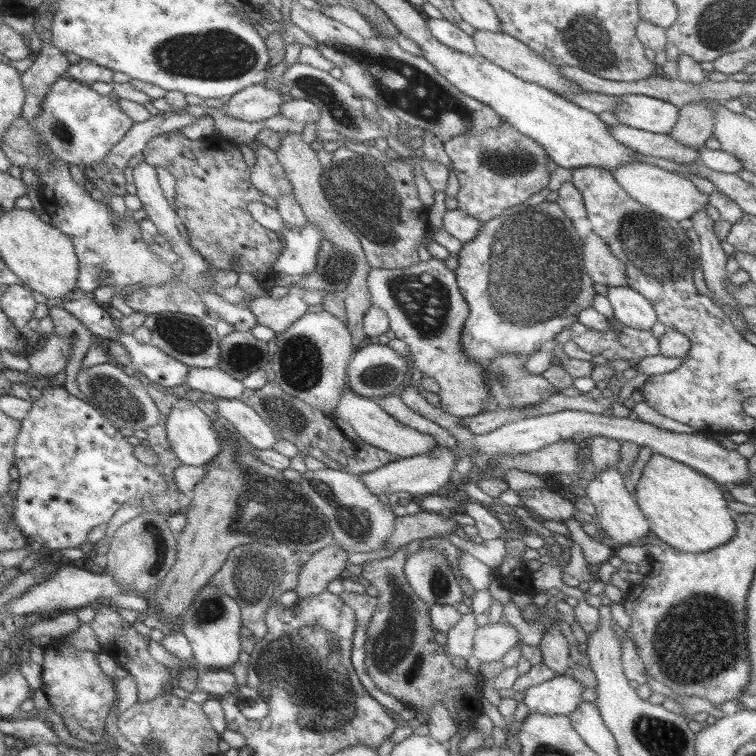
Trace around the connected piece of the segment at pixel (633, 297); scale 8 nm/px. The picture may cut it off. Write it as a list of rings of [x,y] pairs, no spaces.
[[[608,287],[607,298],[620,325],[636,330],[651,330],[657,321],[652,303],[630,287]]]

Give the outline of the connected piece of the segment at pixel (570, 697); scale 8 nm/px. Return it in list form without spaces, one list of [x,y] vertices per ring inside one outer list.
[[[556,674],[552,680],[525,690],[521,702],[526,704],[529,714],[569,716],[586,696],[583,686],[575,678]]]

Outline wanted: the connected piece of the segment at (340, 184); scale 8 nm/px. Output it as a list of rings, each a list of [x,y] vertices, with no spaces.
[[[339,148],[333,153],[333,160],[324,166],[321,176],[321,185],[328,202],[335,208],[336,214],[348,225],[348,228],[359,236],[365,257],[372,269],[408,268],[420,261],[418,246],[430,230],[426,207],[418,198],[418,189],[414,181],[412,168],[398,159],[389,163],[373,160],[369,156],[358,156],[347,148]]]

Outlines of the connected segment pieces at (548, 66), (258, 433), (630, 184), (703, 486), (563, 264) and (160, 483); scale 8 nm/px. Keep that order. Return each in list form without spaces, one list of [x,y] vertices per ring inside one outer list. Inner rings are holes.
[[[475,30],[472,38],[476,52],[480,56],[487,58],[490,62],[496,63],[500,68],[515,74],[526,82],[536,83],[538,86],[543,86],[548,90],[554,91],[562,97],[568,93],[583,93],[583,90],[577,84],[570,82],[565,76],[561,75],[559,66],[548,62],[543,56],[528,48],[523,42],[512,38],[508,33]]]
[[[240,398],[214,400],[212,406],[207,406],[207,409],[224,416],[230,428],[236,429],[254,449],[274,450],[277,438],[271,426]]]
[[[634,161],[631,163],[617,166],[613,172],[616,182],[628,193],[630,198],[636,200],[652,210],[652,212],[659,214],[665,219],[680,222],[691,218],[694,213],[706,207],[709,200],[709,195],[702,193],[698,187],[685,177],[680,177],[678,173],[662,169],[651,164]]]
[[[652,454],[650,461],[644,465],[644,471],[635,488],[635,495],[640,510],[648,519],[652,536],[680,552],[690,554],[708,552],[726,544],[736,534],[735,520],[732,519],[728,508],[728,491],[706,475],[699,474],[696,470],[660,454]]]
[[[544,200],[536,206],[528,206],[524,202],[518,206],[507,208],[501,216],[492,218],[492,220],[482,224],[476,238],[473,238],[470,242],[466,242],[464,247],[460,249],[460,253],[457,255],[459,266],[455,271],[460,292],[469,306],[469,316],[464,324],[462,336],[460,336],[460,345],[462,345],[462,351],[466,353],[466,357],[470,361],[478,363],[482,368],[488,367],[488,360],[494,359],[494,357],[500,357],[500,355],[518,355],[518,357],[528,358],[532,354],[540,351],[543,347],[554,342],[554,338],[562,330],[565,328],[568,330],[576,324],[578,322],[577,315],[591,307],[591,302],[597,294],[593,287],[595,282],[592,282],[592,279],[585,271],[582,245],[583,240],[580,239],[576,229],[572,226],[572,222],[564,214],[559,204],[556,204],[556,201],[550,202]]]
[[[52,383],[51,386],[42,389],[40,398],[34,401],[28,414],[21,420],[21,427],[14,445],[14,454],[16,466],[20,472],[18,489],[14,492],[16,503],[12,507],[13,524],[29,541],[38,542],[42,547],[50,548],[50,550],[62,550],[63,548],[79,548],[82,544],[87,542],[88,533],[98,526],[109,522],[112,515],[123,505],[129,501],[145,502],[154,500],[155,496],[164,494],[172,485],[167,481],[162,474],[154,468],[154,466],[146,466],[139,462],[134,456],[134,447],[119,430],[117,430],[110,421],[94,406],[90,406],[88,402],[75,398],[72,394],[68,394],[62,385]]]

